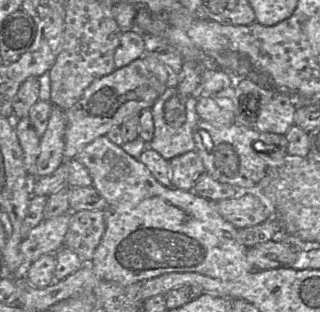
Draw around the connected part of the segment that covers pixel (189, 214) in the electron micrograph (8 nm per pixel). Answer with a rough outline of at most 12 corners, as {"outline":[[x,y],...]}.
{"outline":[[106,135],[77,155],[103,196],[89,263],[121,285],[252,271],[214,203]]}

